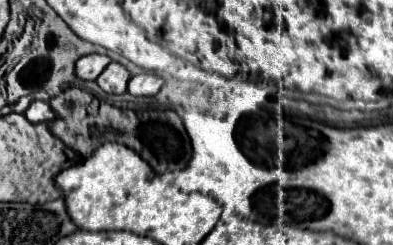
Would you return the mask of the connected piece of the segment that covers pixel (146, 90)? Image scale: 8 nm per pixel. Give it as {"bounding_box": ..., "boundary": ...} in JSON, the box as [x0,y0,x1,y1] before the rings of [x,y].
{"bounding_box":[129,73,163,97],"boundary":[[[141,73],[129,79],[129,93],[135,97],[153,97],[163,87],[163,77],[155,73]]]}

